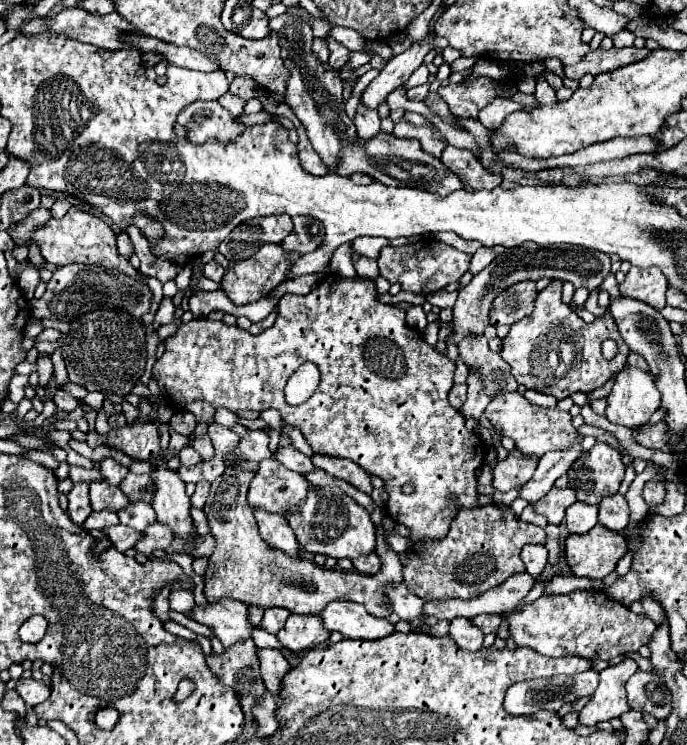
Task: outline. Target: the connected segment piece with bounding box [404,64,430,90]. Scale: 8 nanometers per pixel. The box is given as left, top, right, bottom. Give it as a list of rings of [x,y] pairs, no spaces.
[[[422,64],[415,72],[411,75],[409,80],[405,82],[404,87],[406,90],[422,85],[428,81],[430,73],[425,64]]]

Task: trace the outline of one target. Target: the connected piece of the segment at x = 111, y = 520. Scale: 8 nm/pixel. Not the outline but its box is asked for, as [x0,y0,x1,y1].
[83,510,119,530]

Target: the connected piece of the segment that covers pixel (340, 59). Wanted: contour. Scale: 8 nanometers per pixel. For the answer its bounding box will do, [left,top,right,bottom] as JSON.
[325,36,349,70]

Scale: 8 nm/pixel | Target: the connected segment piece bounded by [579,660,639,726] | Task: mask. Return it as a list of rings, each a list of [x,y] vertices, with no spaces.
[[[621,660],[619,664],[607,666],[599,672],[599,686],[593,698],[585,704],[579,714],[579,722],[585,726],[595,726],[601,720],[611,720],[629,710],[625,684],[639,670],[635,660]]]

